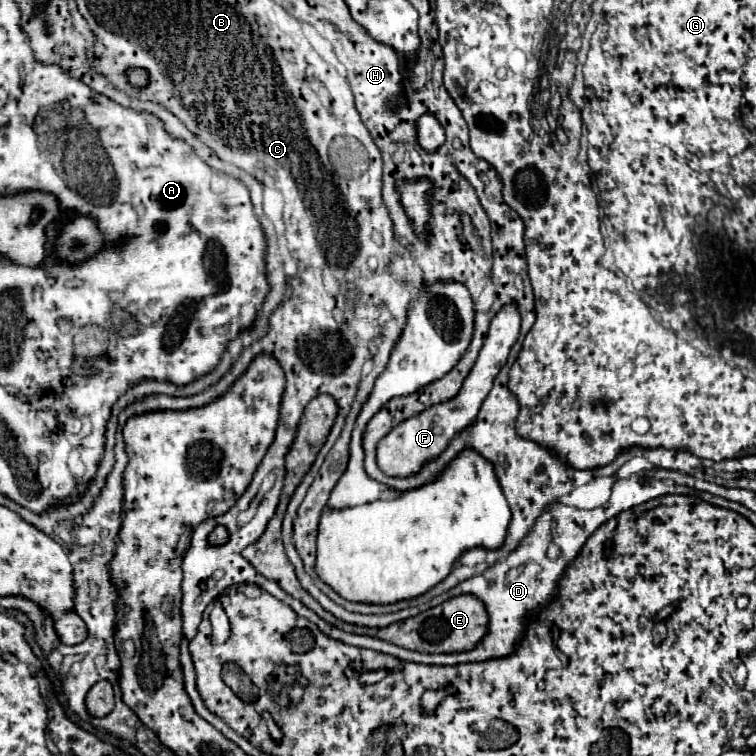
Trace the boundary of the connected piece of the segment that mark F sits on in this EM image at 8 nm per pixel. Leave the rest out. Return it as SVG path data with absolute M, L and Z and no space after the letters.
M508 304L492 318L488 336L486 336L484 346L480 350L480 356L478 356L474 368L470 370L470 376L466 378L466 384L462 384L462 390L458 392L458 396L454 396L454 400L436 404L434 408L428 408L426 412L422 412L416 418L404 420L388 436L384 436L380 440L380 444L378 444L378 466L386 476L408 478L408 476L418 474L424 464L436 460L448 448L448 444L458 436L458 432L476 424L476 416L480 412L480 406L486 400L486 396L490 394L494 378L498 376L500 368L506 364L508 354L518 340L518 332L520 332L518 310L514 308L514 304Z

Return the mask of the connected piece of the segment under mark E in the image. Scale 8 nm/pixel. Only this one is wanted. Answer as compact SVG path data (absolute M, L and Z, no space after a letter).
M458 596L446 600L444 604L420 612L414 618L396 622L388 626L388 634L380 634L380 640L392 642L396 646L424 652L424 654L458 654L474 650L482 638L488 634L488 610L476 596Z

